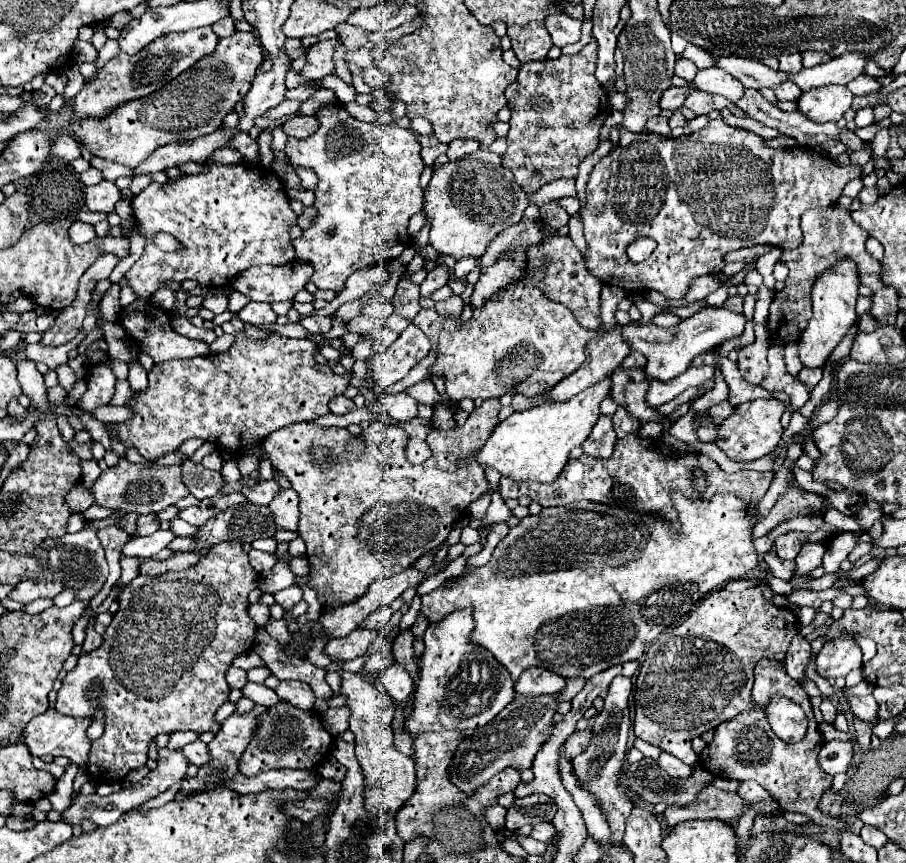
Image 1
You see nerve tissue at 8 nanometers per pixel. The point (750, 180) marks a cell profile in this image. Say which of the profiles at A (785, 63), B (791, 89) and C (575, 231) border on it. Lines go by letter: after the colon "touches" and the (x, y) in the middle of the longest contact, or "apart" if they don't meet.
A: apart
B: apart
C: touches (583, 233)

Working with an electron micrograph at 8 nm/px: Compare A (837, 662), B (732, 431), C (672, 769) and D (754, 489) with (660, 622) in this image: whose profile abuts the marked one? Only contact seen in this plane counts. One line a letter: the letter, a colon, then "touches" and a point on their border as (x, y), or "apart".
A: apart
B: apart
C: apart
D: touches (728, 493)

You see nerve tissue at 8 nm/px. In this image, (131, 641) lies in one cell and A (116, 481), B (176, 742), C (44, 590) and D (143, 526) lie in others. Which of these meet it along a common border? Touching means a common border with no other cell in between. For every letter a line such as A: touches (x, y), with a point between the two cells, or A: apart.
A: apart
B: touches (186, 729)
C: apart
D: apart

